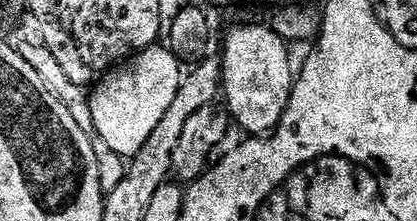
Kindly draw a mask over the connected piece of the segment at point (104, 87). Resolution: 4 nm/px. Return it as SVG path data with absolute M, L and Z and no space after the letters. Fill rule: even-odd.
M154 45L146 51L138 51L125 62L110 67L97 80L89 95L96 138L119 156L137 155L139 149L147 145L147 137L151 137L155 125L163 121L171 101L175 101L175 93L179 93L183 78L181 68L182 61L165 45Z

